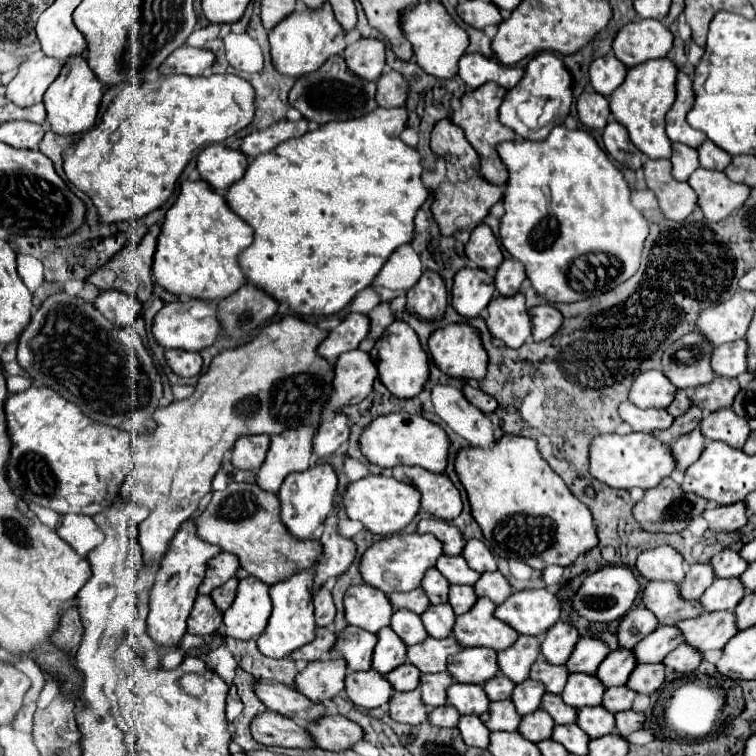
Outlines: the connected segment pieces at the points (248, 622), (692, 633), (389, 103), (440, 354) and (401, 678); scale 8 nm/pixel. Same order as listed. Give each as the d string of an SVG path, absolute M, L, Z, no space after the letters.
M240 579L236 599L230 609L224 611L224 633L228 637L250 641L258 639L258 635L264 633L272 611L268 589L270 587L260 579Z
M732 611L702 613L696 619L678 621L676 627L682 631L686 643L694 645L702 653L708 649L722 649L726 641L738 633Z
M388 71L380 75L378 91L376 91L376 103L380 107L386 107L386 109L402 107L406 101L406 93L408 93L408 83L400 73Z
M460 323L460 325L446 325L442 329L436 329L430 339L428 339L428 349L432 355L434 365L454 377L454 379L464 379L470 383L480 381L486 375L486 365L488 365L488 355L480 343L480 335L474 327L470 327L468 323Z
M404 663L400 667L396 667L394 671L390 671L388 675L384 675L392 687L396 691L412 691L418 687L420 681L420 669L416 669L412 663Z

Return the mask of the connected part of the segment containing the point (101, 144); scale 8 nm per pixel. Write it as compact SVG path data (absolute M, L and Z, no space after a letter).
M160 75L156 81L126 85L122 93L118 93L108 105L102 121L72 143L72 149L64 155L64 171L70 183L90 197L96 207L98 221L116 223L124 219L136 219L168 201L180 173L192 159L194 149L212 145L208 141L220 143L236 135L252 123L252 117L254 89L238 75Z

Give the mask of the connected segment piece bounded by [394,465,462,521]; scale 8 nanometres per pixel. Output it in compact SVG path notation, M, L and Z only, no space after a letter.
M398 465L394 467L394 479L412 483L422 493L422 509L432 513L436 519L452 521L460 515L460 491L446 473L432 473L422 467Z

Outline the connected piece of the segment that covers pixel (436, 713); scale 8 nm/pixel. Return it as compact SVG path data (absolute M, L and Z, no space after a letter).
M452 705L434 707L428 713L428 721L432 725L438 725L438 727L456 727L458 719L460 719L460 713L456 713L456 709L452 709Z

